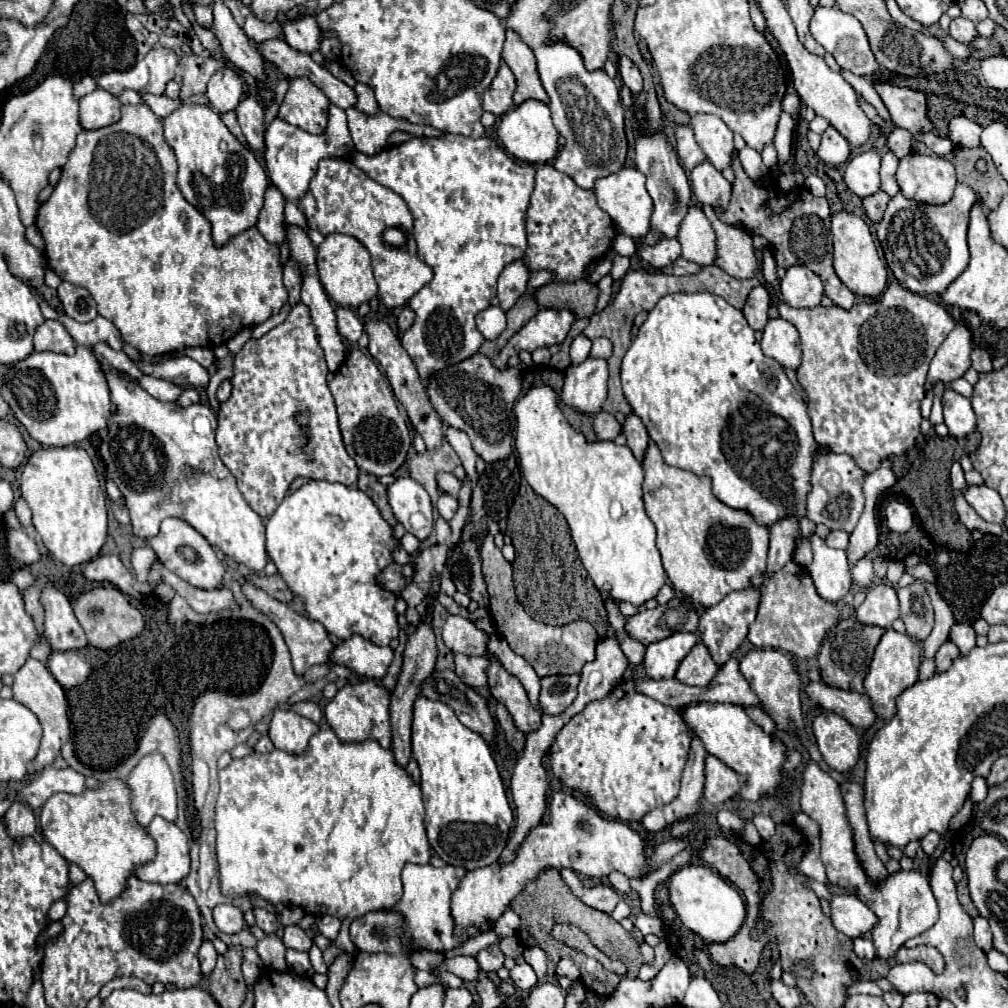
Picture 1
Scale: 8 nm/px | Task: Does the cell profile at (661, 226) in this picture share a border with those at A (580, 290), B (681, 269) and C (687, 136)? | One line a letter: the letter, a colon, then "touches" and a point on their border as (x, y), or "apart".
A: apart
B: apart
C: touches (680, 162)

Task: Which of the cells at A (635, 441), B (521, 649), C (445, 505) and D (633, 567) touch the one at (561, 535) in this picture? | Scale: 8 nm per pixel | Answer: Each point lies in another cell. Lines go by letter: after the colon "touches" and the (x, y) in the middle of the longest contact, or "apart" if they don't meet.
A: apart
B: touches (541, 621)
C: apart
D: touches (570, 534)

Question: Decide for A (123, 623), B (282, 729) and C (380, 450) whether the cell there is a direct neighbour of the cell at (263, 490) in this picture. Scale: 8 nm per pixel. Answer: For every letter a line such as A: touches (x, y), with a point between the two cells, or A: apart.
A: apart
B: apart
C: touches (340, 428)

